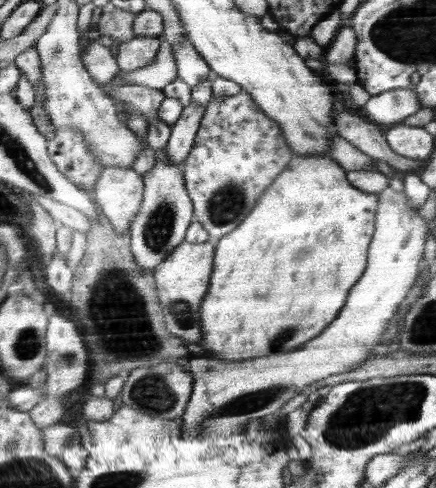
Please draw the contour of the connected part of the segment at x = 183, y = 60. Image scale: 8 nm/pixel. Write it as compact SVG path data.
M185 39L184 42L174 45L172 52L176 61L177 75L190 88L206 80L211 74L209 65L189 40Z

